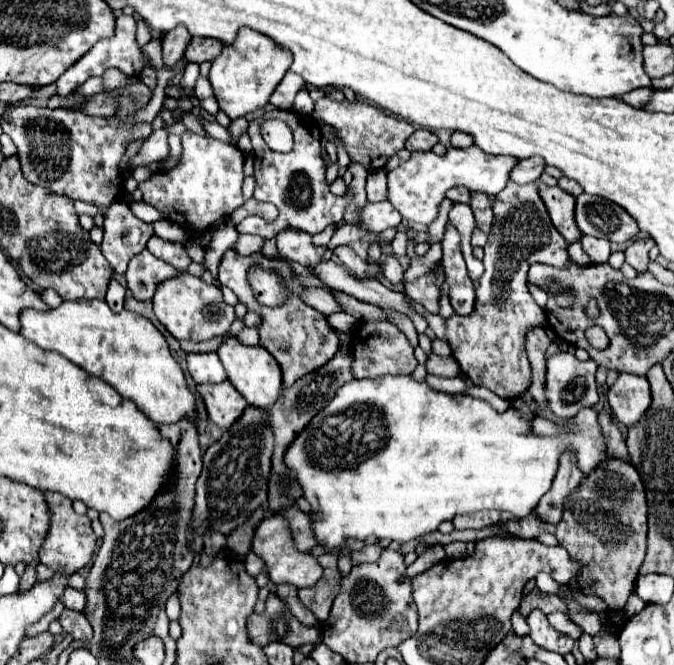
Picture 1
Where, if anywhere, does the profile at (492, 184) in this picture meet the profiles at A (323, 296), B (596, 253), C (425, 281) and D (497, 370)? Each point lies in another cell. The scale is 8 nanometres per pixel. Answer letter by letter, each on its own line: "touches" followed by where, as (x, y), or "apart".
A: apart
B: apart
C: apart
D: touches (503, 188)

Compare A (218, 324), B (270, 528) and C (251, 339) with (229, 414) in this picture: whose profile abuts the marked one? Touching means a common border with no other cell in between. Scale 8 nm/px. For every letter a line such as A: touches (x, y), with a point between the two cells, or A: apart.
A: apart
B: apart
C: apart

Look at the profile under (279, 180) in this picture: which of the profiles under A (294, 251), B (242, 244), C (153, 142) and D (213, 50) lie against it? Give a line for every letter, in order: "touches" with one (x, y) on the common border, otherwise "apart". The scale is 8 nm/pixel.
A: touches (293, 228)
B: touches (252, 234)
C: apart
D: apart

